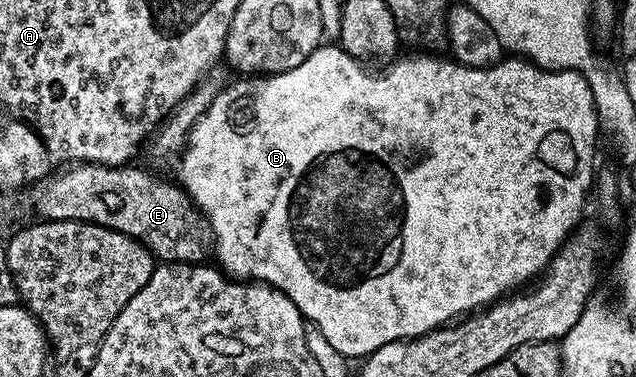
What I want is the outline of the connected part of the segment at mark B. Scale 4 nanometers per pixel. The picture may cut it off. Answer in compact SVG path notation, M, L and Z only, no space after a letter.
M321 46L312 51L310 58L306 58L306 62L294 66L294 70L256 74L251 78L236 78L240 80L234 81L229 88L228 85L221 87L219 94L213 98L210 106L190 130L188 143L185 144L183 152L178 157L178 163L180 163L178 184L188 193L193 204L200 209L204 219L208 222L208 227L212 230L214 256L220 259L218 261L219 267L229 277L239 278L245 282L268 284L272 288L277 288L282 294L286 294L286 298L290 298L290 302L294 302L294 306L298 306L298 310L304 316L305 321L311 322L318 330L322 330L322 334L326 334L330 346L334 346L334 350L338 350L338 354L342 354L345 358L353 358L352 356L367 358L374 350L378 350L395 340L407 340L414 336L432 332L435 328L443 328L453 323L457 318L463 318L481 308L487 308L489 304L496 303L505 294L535 281L551 264L557 252L563 248L564 241L577 231L578 225L576 223L579 222L580 215L584 212L584 203L587 202L588 196L590 200L590 193L594 188L594 169L597 167L596 132L598 133L594 98L597 93L592 89L591 82L588 81L591 79L583 72L575 72L572 68L554 72L551 68L540 68L531 60L521 58L516 54L509 55L509 57L509 60L507 58L497 60L488 68L471 68L465 64L459 64L454 58L439 60L436 56L404 56L401 60L393 59L391 61L393 64L381 76L371 76L364 69L367 67L356 57L345 52L343 48Z

